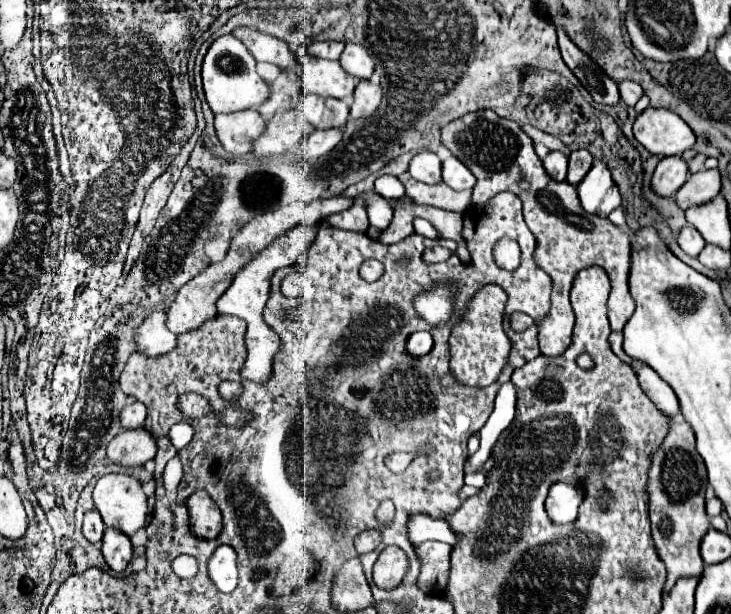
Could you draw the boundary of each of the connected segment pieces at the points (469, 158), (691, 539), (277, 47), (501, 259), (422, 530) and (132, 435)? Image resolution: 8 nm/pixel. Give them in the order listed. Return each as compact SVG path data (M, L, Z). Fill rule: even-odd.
M480 110L466 114L442 128L442 144L458 156L470 172L478 178L472 202L476 206L486 206L496 192L512 192L524 204L524 218L536 240L536 260L542 270L552 278L552 306L546 318L536 322L540 352L544 356L560 356L572 342L574 310L570 304L570 290L576 274L590 266L602 266L610 278L612 290L608 298L608 320L612 330L622 330L634 312L634 300L628 290L628 270L630 270L630 238L616 224L606 218L588 214L578 200L576 186L584 174L592 168L592 154L588 150L576 150L570 154L568 182L552 180L538 154L534 152L532 140L522 132L522 128L506 118L500 118L492 110Z
M676 420L672 424L668 438L652 460L648 476L652 538L656 552L668 570L664 584L664 594L668 594L680 578L702 574L704 562L700 556L700 542L710 528L710 520L704 510L704 492L708 484L706 466L700 454L696 454L696 436L686 420Z
M238 26L232 36L236 36L258 62L270 62L282 70L296 66L296 58L294 54L290 54L288 44L276 36L260 34L258 30L252 30L248 26Z
M502 238L500 244L496 244L494 258L496 258L496 264L498 264L500 268L504 268L504 270L514 270L514 268L520 264L520 246L518 246L514 240Z
M416 516L412 522L408 522L408 532L412 534L412 544L422 544L426 540L440 540L450 546L456 546L460 542L460 534L456 534L446 520L432 520L428 516Z
M144 428L122 430L108 444L108 458L122 466L142 466L156 456L156 438Z

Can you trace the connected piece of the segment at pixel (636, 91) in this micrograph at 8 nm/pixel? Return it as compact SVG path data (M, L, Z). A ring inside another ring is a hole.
M624 80L624 82L620 82L618 84L620 86L620 98L628 104L628 106L634 106L640 98L642 98L642 86L640 84L636 84L636 82L628 82L628 80Z

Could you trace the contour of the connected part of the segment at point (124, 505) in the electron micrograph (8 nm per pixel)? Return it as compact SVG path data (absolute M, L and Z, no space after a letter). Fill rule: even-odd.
M130 474L102 476L94 486L94 504L104 524L126 536L146 526L146 494L142 482Z

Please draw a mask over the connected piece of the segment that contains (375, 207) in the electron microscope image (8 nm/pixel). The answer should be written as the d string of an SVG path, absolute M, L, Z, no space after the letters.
M364 192L364 194L358 194L356 198L360 198L360 200L366 202L366 212L368 212L368 218L370 218L372 226L386 228L392 222L394 208L380 194L376 194L376 192Z

